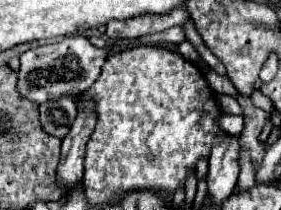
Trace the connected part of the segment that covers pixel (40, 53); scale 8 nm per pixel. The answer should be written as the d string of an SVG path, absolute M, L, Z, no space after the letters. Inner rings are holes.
M70 36L56 44L30 48L20 56L18 92L20 96L24 96L34 104L44 104L48 100L62 98L62 96L76 96L84 92L100 76L106 56L108 56L108 50L96 48L84 36Z

